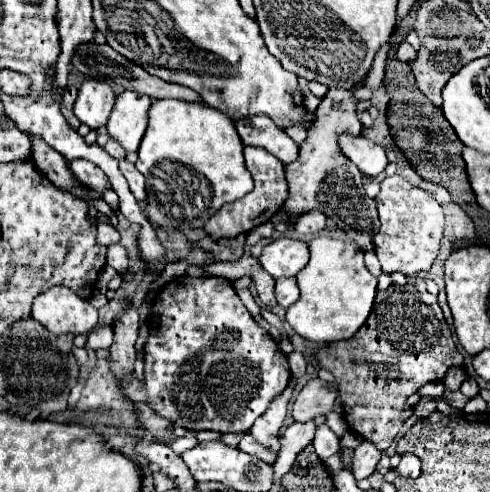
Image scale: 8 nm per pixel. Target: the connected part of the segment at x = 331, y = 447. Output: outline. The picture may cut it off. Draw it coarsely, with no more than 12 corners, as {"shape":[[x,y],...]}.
{"shape":[[320,424],[312,444],[326,460],[338,450],[338,436]]}

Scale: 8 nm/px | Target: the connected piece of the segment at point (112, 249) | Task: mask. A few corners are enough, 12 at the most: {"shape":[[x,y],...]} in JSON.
{"shape":[[120,242],[107,250],[107,265],[120,275],[128,268],[128,253]]}

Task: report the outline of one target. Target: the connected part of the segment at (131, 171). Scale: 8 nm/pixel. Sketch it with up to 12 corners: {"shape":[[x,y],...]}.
{"shape":[[120,160],[120,172],[128,180],[138,202],[146,200],[146,180],[128,160]]}

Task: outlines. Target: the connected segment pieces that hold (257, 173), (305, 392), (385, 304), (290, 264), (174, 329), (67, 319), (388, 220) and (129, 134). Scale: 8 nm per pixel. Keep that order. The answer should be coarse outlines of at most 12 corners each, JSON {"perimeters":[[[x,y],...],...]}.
{"perimeters":[[[244,148],[254,180],[248,196],[204,224],[212,240],[268,222],[288,198],[284,164]],[[312,378],[292,404],[296,422],[334,408],[332,384]],[[424,280],[314,352],[350,430],[388,450],[408,396],[464,364]],[[276,238],[262,250],[262,268],[296,276],[308,264],[308,244]],[[226,278],[152,302],[132,402],[246,432],[290,382]],[[70,288],[36,296],[32,318],[52,334],[88,334],[98,310]],[[398,174],[374,202],[382,270],[428,270],[442,240],[442,206]],[[116,96],[106,130],[126,152],[138,150],[152,100]]]}

